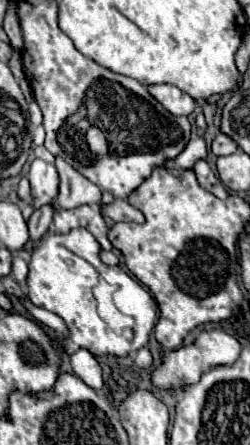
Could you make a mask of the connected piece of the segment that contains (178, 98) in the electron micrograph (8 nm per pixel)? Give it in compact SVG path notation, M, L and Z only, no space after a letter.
M172 84L148 86L148 92L170 112L176 116L188 116L194 110L194 100Z

